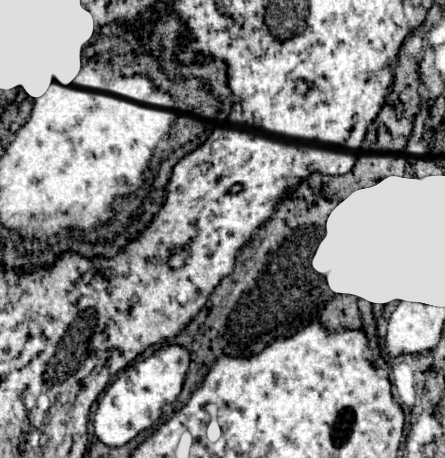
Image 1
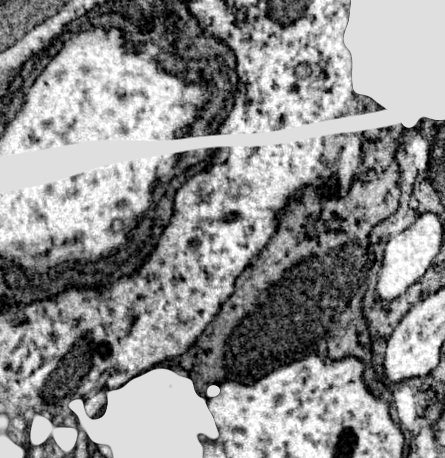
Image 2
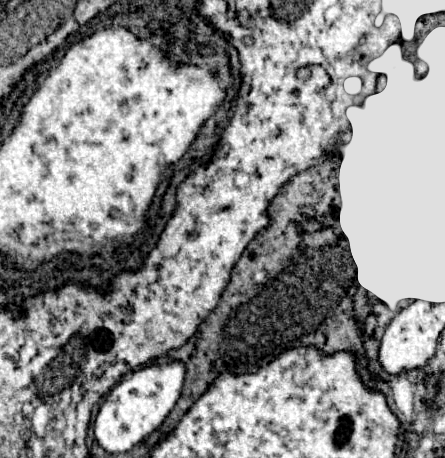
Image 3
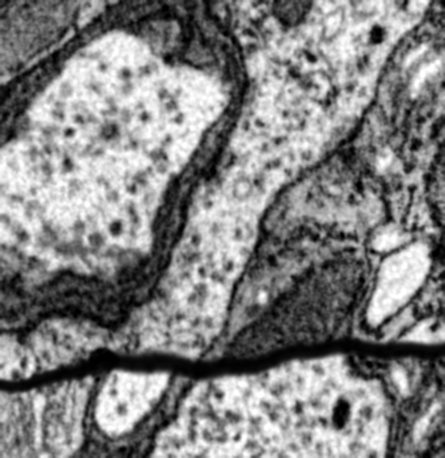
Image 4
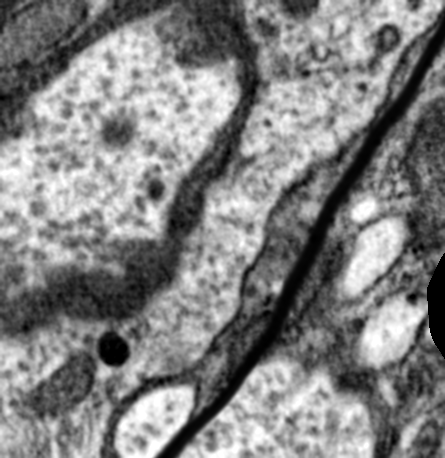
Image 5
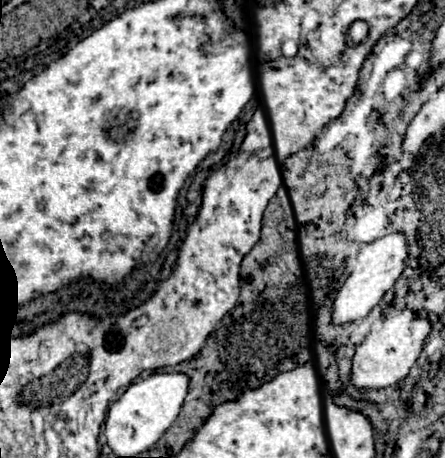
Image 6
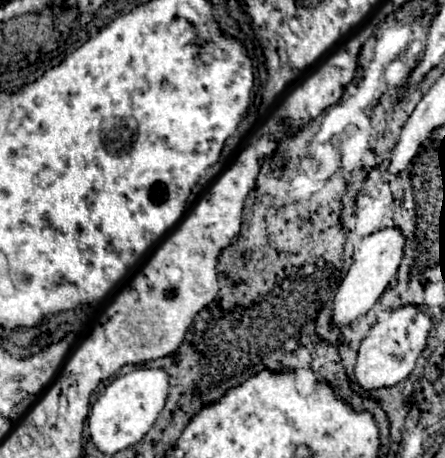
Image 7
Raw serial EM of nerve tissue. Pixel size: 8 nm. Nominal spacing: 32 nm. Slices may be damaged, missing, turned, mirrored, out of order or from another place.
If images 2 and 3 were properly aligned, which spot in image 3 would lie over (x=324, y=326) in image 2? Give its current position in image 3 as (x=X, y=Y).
(x=322, y=313)

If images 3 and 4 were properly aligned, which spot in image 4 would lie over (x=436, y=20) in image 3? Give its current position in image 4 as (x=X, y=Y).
(x=437, y=27)

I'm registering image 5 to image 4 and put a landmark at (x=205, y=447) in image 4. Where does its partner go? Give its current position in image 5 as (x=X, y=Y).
(x=191, y=454)

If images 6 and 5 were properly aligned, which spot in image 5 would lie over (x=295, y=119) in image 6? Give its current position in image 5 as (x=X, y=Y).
(x=321, y=125)

